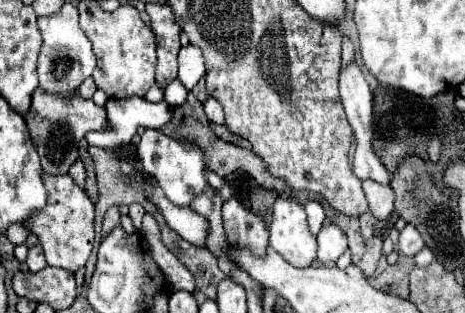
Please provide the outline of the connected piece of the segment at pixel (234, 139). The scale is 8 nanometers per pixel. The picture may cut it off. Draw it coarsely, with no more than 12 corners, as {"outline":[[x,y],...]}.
{"outline":[[211,123],[211,129],[219,139],[247,147],[249,141],[233,135],[225,125]]}

